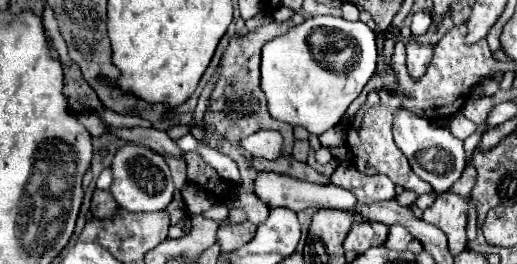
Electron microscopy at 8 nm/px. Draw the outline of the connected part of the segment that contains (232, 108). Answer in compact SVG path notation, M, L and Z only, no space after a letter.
M272 22L272 24L260 26L260 28L244 34L244 36L232 36L230 38L230 44L228 44L226 52L222 54L218 80L216 80L216 86L210 94L208 110L206 110L204 120L202 120L202 128L206 130L206 134L198 142L204 144L204 146L210 146L210 148L216 148L218 152L230 156L238 164L240 178L242 178L240 186L246 192L252 192L252 180L256 180L256 176L258 176L258 170L254 170L250 166L248 158L242 156L242 150L240 150L240 142L246 136L250 136L250 134L254 134L262 128L286 128L282 156L292 156L292 144L294 144L292 128L288 128L288 124L278 122L270 116L266 96L260 88L260 50L268 40L284 34L288 28L290 28L290 22L282 22L282 24Z

